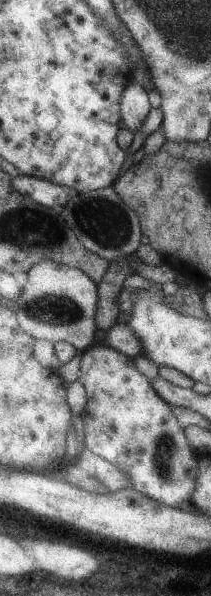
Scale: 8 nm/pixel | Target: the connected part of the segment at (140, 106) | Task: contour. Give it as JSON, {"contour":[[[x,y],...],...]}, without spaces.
{"contour":[[[129,80],[120,101],[123,124],[134,134],[139,133],[151,110],[148,93],[135,80]]]}

